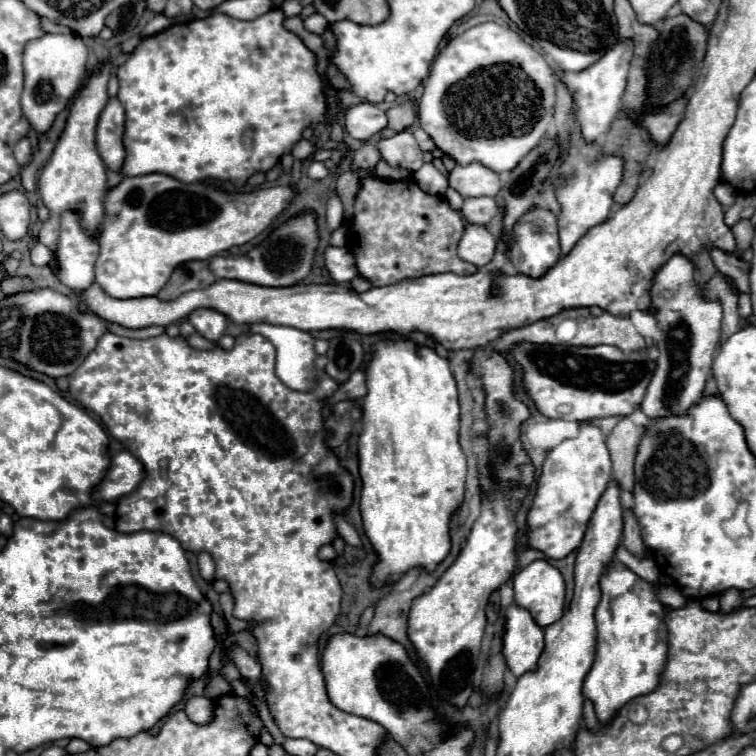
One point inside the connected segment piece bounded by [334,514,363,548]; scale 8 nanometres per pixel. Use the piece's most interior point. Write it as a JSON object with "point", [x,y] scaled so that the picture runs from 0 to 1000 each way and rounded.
{"point":[460,705]}

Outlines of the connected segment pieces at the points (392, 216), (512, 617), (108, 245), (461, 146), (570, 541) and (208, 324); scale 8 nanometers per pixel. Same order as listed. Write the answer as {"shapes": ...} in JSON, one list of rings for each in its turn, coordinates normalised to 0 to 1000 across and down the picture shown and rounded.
{"shapes":[[[[485,188],[467,201],[464,214],[464,225],[485,228],[478,235],[478,246],[470,259],[467,299],[459,317],[459,328],[470,339],[475,365],[485,368],[491,378],[515,378],[536,368],[562,362],[628,362],[631,352],[604,339],[604,320],[615,304],[610,280],[599,278],[586,259],[557,254],[557,249],[544,238],[504,238],[491,233],[501,212],[504,204],[499,201],[499,193]]],[[[684,799],[665,807],[665,820],[663,862],[671,884],[681,894],[689,894],[710,881],[718,860],[718,831],[710,828],[702,812]]],[[[192,230],[163,235],[155,246],[144,249],[136,265],[139,286],[131,310],[131,344],[126,349],[126,373],[149,394],[187,394],[208,392],[216,376],[224,370],[226,360],[250,344],[274,344],[306,325],[321,325],[345,310],[364,286],[369,286],[388,251],[382,246],[356,246],[340,249],[335,254],[298,254],[279,243],[245,243],[221,230]]],[[[652,28],[626,34],[610,48],[597,50],[570,87],[570,95],[560,111],[560,124],[552,135],[554,164],[573,183],[578,196],[607,217],[634,214],[652,228],[673,228],[700,198],[713,190],[724,175],[724,164],[731,156],[734,103],[718,71],[700,61],[687,45],[673,34]]],[[[771,561],[763,579],[742,585],[721,606],[716,630],[710,635],[710,653],[697,683],[700,722],[734,741],[742,741],[763,728],[779,685],[784,683],[787,669],[808,635],[808,606],[798,574],[790,563]]],[[[263,407],[258,413],[253,413],[250,426],[258,431],[261,442],[266,442],[269,447],[274,447],[276,452],[287,452],[300,431],[300,423],[295,415],[276,410],[276,407]]]]}

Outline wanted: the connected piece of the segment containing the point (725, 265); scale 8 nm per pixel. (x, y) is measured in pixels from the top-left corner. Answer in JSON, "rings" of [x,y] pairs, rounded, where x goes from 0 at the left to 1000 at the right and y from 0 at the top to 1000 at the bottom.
{"rings":[[[938,328],[938,336],[940,336],[948,357],[972,370],[978,386],[991,386],[991,349],[983,349],[983,344],[978,344],[970,336],[962,336],[956,331]]]}

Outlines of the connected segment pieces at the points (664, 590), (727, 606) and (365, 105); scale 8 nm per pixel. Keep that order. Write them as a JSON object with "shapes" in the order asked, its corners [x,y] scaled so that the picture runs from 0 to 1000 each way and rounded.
{"shapes":[[[[874,775],[872,794],[888,804],[903,804],[909,799],[909,794],[898,786],[898,780],[893,780],[893,775]]],[[[962,780],[962,783],[956,783],[956,786],[951,788],[951,796],[954,796],[951,810],[970,810],[970,807],[975,807],[975,804],[980,802],[978,783],[975,783],[975,780]]],[[[478,135],[456,148],[456,172],[464,183],[488,185],[512,167],[509,146],[491,135]]]]}

